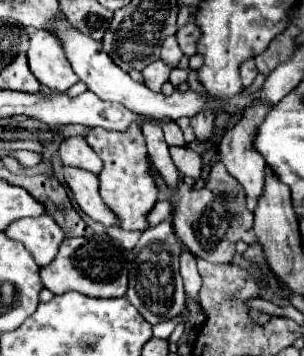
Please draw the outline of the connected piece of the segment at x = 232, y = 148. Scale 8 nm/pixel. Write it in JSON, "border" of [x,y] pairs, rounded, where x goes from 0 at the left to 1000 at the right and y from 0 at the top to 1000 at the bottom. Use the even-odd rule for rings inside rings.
{"border":[[[839,289],[832,301],[813,301],[806,317],[793,317],[793,334],[773,346],[773,357],[760,357],[727,402],[720,402],[720,430],[734,441],[734,463],[747,469],[747,480],[799,520],[806,542],[813,542],[813,587],[839,587],[839,565],[865,537],[865,486],[872,486],[872,447],[859,447],[859,435],[845,435],[845,424],[832,424],[832,379],[845,368],[845,346],[859,346],[859,334],[898,306],[898,289]]]}

